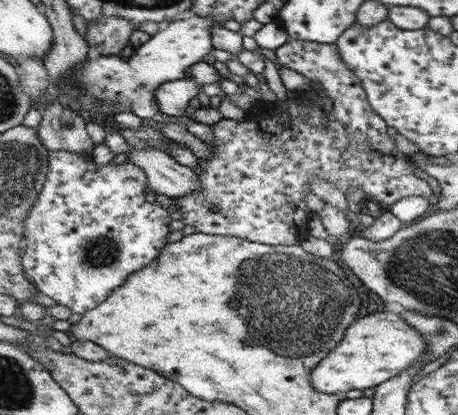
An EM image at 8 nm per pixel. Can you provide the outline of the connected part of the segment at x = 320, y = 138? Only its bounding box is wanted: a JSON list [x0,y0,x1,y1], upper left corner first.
[171,40,433,246]

